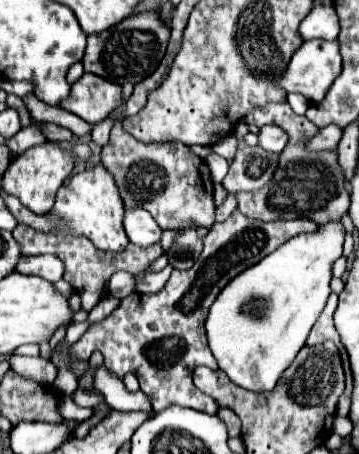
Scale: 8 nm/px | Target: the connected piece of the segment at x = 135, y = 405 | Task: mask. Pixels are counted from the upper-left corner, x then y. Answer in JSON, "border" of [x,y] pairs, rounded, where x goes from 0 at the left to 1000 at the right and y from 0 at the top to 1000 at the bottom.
{"border":[[[276,806],[259,815],[259,859],[281,863],[292,885],[331,907],[409,907],[415,916],[426,916],[426,894],[415,885],[415,872],[404,872],[404,863],[382,859],[382,863],[359,863],[343,846],[343,837],[331,828],[320,828],[315,819],[304,819],[292,806]]]}

